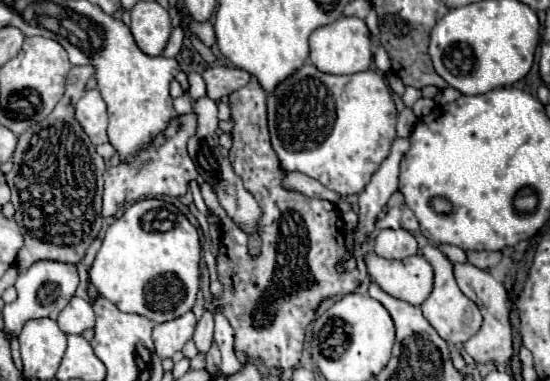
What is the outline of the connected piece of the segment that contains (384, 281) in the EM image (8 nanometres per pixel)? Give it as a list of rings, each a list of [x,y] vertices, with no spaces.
[[[367,254],[365,264],[371,280],[387,294],[413,306],[421,306],[433,288],[433,268],[421,254],[405,260],[387,260],[377,254]]]

